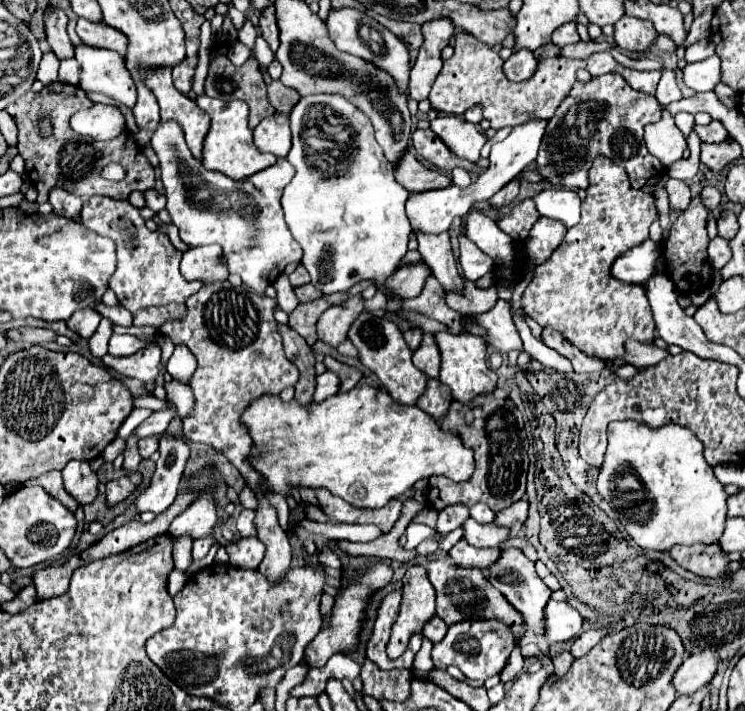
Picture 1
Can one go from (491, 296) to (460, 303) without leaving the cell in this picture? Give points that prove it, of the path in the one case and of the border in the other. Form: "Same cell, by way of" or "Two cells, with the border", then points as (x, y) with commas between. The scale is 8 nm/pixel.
Same cell, by way of (476, 307)

